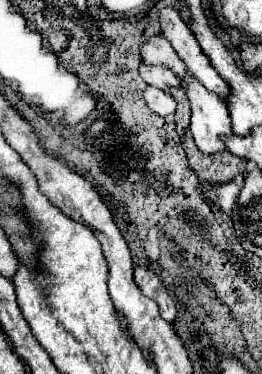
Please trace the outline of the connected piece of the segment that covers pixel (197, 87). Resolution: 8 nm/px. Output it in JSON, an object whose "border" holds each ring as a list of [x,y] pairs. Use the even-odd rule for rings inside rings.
{"border":[[[192,75],[188,77],[186,83],[182,83],[182,87],[186,89],[190,99],[192,107],[190,129],[198,149],[206,155],[222,153],[226,149],[224,137],[234,133],[226,103],[218,95],[206,91]]]}

